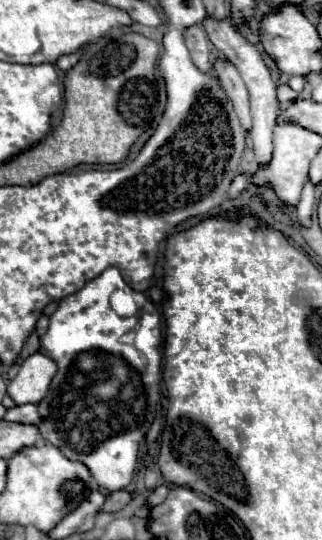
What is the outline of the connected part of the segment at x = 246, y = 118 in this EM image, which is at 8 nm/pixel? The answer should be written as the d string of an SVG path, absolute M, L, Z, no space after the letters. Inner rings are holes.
M222 55L214 61L214 71L216 77L220 79L220 83L224 85L224 91L228 93L228 99L232 101L236 115L240 117L240 123L244 125L244 129L252 127L252 119L250 119L250 107L248 107L248 89L238 73L238 69Z

